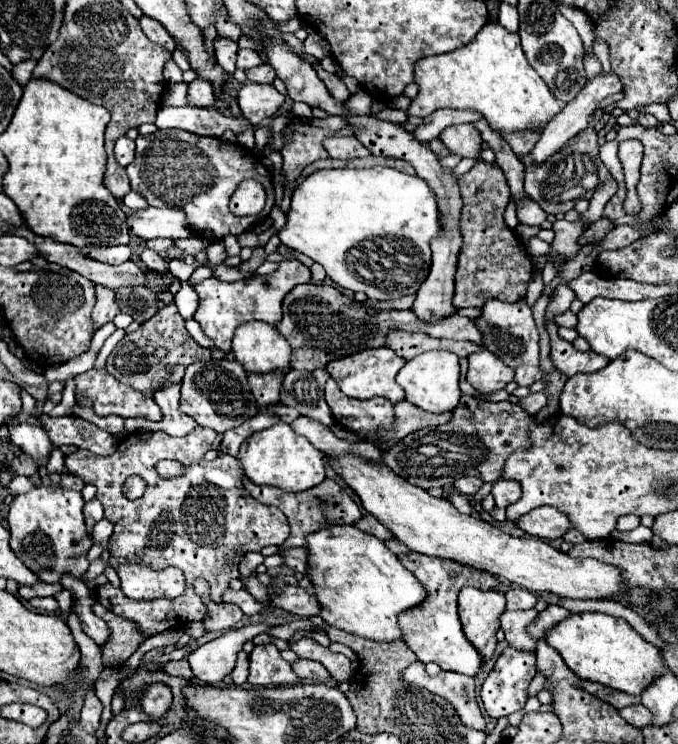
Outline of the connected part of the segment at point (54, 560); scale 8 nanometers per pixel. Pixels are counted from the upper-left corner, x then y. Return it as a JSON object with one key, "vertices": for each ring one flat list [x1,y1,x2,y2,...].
{"vertices":[[44,485,32,489,30,493,18,495,8,511,8,527,10,527,10,547,16,557,44,583,60,583,62,575,72,573,80,577,88,567,68,567,68,557,82,559,92,547,90,535,86,531,84,515,82,515,84,499,78,491,48,491]]}

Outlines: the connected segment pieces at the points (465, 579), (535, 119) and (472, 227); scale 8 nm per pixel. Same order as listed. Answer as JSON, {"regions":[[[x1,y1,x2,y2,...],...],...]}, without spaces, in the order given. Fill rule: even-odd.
{"regions":[[[414,551,400,555,400,561,426,587,426,599,422,603,418,603,416,607,412,607,410,611,402,611,398,615,398,625,402,627,404,643,416,653,418,661,422,661,422,663,436,663,444,671,454,671,454,673,474,677,482,667,482,657,478,655,478,651,468,643,468,639,462,633,456,597,458,597,460,589,466,585,482,589,482,591,498,589,498,585,500,585,498,577,490,575,490,573,480,573,476,569,468,569,468,567,458,565,448,559,428,557,428,555,420,555],[450,573,458,573,458,577,450,577]],[[486,23,474,41,466,47,456,51,436,55,436,57,422,57,414,63,414,83,418,85,418,95,412,99,408,115,412,117,428,117,436,109,474,109,482,113,488,123,504,133,504,131,522,131,522,129,544,129,546,123,562,111,562,103,550,95,542,77,530,67,520,47,518,33,506,31,500,23]],[[478,161,466,175,458,177,458,185,460,185,462,199,464,199,464,215,462,215,464,243,460,249,458,271,456,271,454,307,482,307,482,303,486,303,486,299,500,299,506,303,516,303,516,301,524,299,528,281,532,277,532,257,528,255,526,243,504,223,502,215,512,197,504,173,486,161]]]}

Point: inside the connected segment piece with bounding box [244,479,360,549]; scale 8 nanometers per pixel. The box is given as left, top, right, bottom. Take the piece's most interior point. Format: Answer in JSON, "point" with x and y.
{"point":[327,503]}

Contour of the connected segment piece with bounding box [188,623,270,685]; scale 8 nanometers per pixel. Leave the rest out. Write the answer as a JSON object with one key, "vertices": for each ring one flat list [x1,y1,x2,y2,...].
{"vertices":[[258,623,258,625,246,625,240,629,230,629,224,635,204,643,196,651,188,655,188,663,194,671,194,677,202,683,216,685,226,675,232,673,238,653,244,647,246,641,250,641,254,635,264,633,270,625]]}

